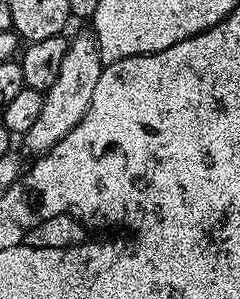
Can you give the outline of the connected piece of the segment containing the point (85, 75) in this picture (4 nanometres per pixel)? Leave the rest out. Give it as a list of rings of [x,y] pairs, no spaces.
[[[93,34],[73,36],[68,45],[68,53],[64,53],[64,62],[60,65],[60,73],[56,81],[44,92],[44,105],[40,108],[40,118],[32,124],[32,129],[24,136],[24,143],[31,151],[31,156],[43,155],[56,141],[64,141],[76,125],[88,113],[88,105],[92,105],[92,93],[96,93],[96,84],[100,82],[100,73],[104,64],[100,57],[98,43]]]

